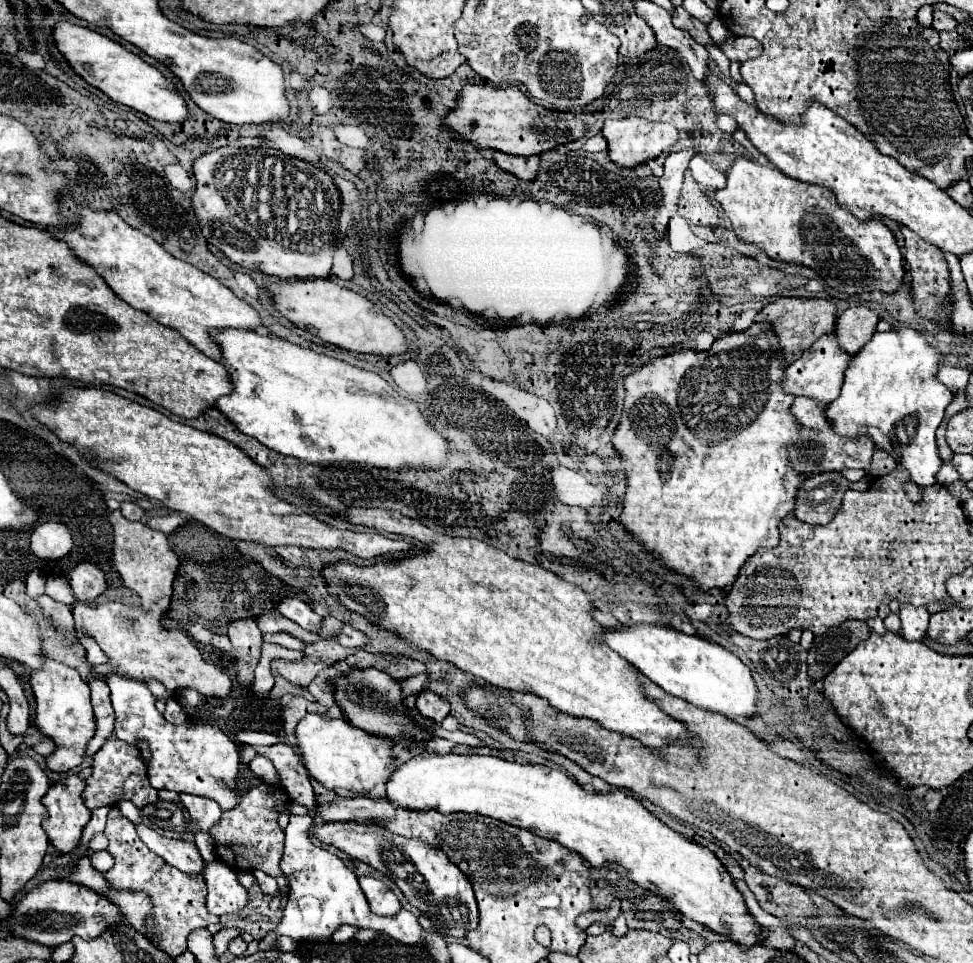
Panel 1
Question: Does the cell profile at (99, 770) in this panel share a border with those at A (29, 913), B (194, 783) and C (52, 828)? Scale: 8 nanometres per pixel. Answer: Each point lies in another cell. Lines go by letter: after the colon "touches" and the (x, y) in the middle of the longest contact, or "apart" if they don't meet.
A: apart
B: touches (149, 779)
C: touches (83, 797)

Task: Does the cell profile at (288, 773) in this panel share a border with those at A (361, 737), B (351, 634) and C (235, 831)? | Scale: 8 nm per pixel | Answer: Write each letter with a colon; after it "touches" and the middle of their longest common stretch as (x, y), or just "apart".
A: touches (303, 765)
B: apart
C: touches (285, 792)

